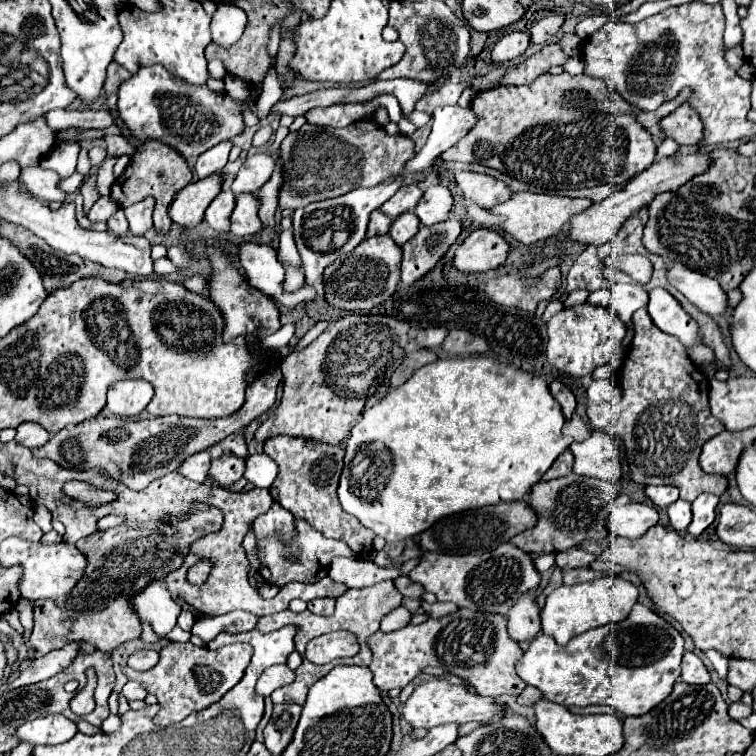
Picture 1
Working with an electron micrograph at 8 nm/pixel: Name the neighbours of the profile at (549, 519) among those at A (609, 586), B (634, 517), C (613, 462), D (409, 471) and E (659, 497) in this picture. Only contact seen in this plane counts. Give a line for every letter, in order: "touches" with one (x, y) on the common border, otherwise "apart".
A: apart
B: touches (607, 517)
C: touches (592, 477)
D: touches (531, 486)
E: apart

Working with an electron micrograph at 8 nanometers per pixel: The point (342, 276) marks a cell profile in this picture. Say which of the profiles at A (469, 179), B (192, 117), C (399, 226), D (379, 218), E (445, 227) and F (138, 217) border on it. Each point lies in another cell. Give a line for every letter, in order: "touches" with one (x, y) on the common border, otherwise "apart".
A: apart
B: apart
C: touches (393, 240)
D: touches (377, 235)
E: touches (400, 263)
F: apart

